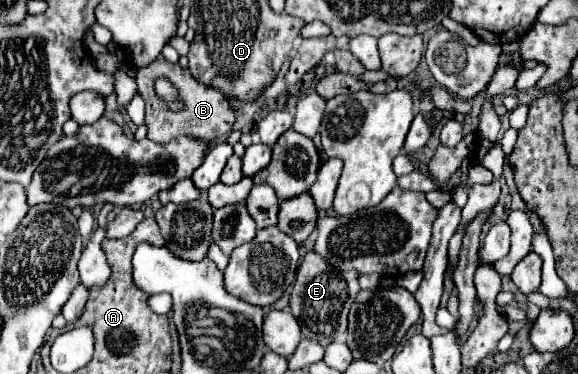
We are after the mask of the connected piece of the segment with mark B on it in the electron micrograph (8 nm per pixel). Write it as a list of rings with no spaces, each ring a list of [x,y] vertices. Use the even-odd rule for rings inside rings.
[[[161,56],[159,60],[155,60],[155,64],[139,68],[135,72],[135,82],[139,86],[139,94],[143,96],[145,108],[147,108],[145,124],[149,128],[149,132],[147,132],[149,140],[153,140],[157,144],[167,144],[175,136],[191,136],[191,138],[197,138],[201,142],[213,144],[215,140],[221,140],[225,134],[231,132],[231,126],[235,122],[235,114],[233,114],[231,104],[225,100],[225,96],[219,90],[207,88],[207,86],[195,82],[187,68],[181,68],[179,64],[171,64]],[[161,76],[167,78],[177,88],[177,96],[183,102],[181,110],[175,112],[175,110],[167,108],[167,102],[155,92],[155,80]]]

